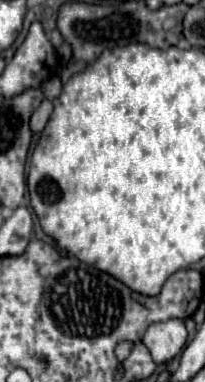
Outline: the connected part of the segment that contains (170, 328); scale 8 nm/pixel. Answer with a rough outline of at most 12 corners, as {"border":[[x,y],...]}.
{"border":[[183,319],[153,323],[145,347],[155,363],[167,363],[183,351]]}

